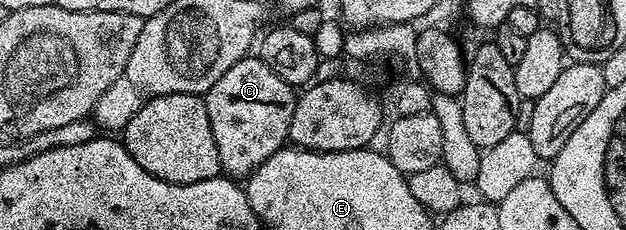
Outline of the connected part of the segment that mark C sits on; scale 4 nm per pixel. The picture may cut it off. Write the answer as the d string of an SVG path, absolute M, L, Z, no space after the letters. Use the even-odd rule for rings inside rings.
M256 57L236 61L236 65L232 65L232 69L228 69L228 73L224 73L224 77L220 77L216 85L212 85L212 89L206 92L204 98L208 109L208 125L212 125L212 138L216 140L216 153L220 157L223 172L229 178L235 181L245 180L260 165L264 165L264 161L268 161L272 153L287 146L296 91L284 81L280 81L280 77L276 77L276 73L272 73L272 69L264 65L264 61Z

